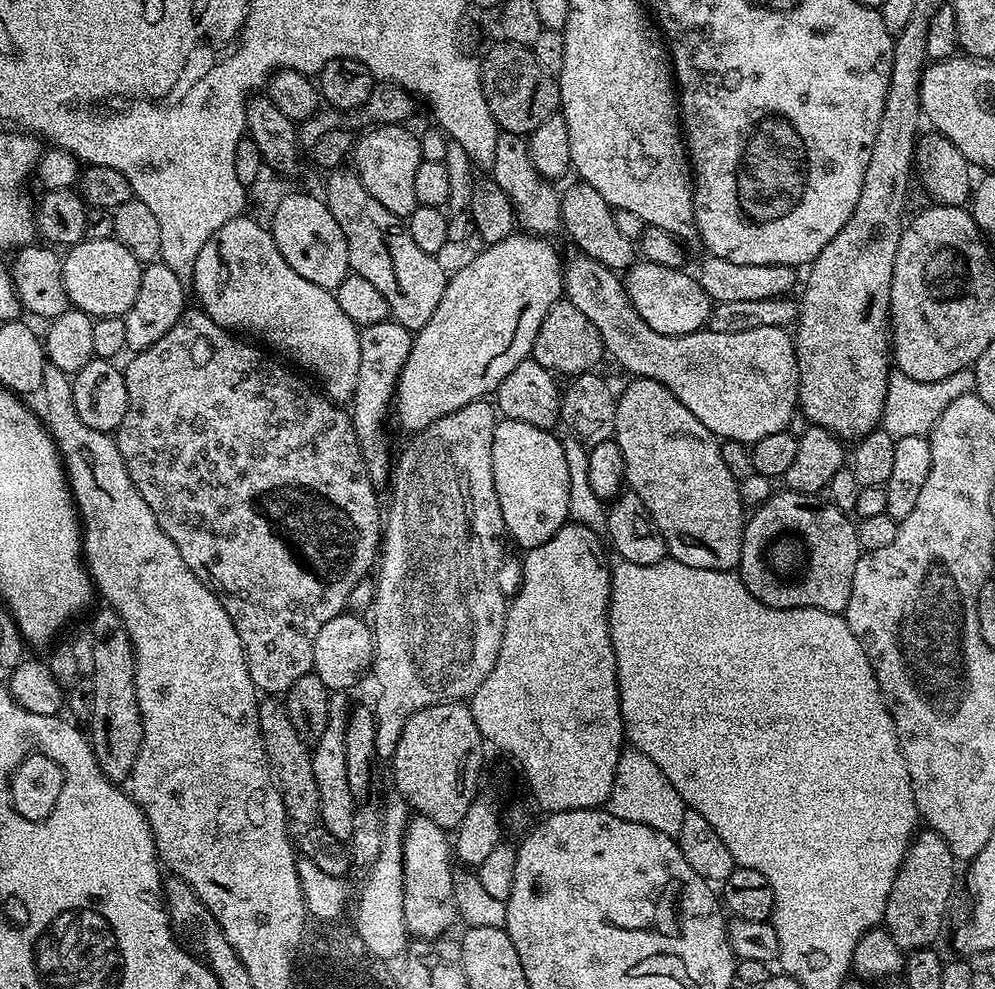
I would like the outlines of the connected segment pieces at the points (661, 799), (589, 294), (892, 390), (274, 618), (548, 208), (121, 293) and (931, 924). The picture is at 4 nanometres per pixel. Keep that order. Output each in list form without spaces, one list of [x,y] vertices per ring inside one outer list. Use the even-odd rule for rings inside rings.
[[[629,747],[620,753],[618,770],[614,770],[614,786],[610,790],[607,811],[618,818],[626,818],[626,822],[638,822],[642,826],[650,826],[662,834],[676,838],[682,830],[682,818],[686,811],[684,799],[670,786],[670,778],[658,770],[654,758],[646,758],[638,749]]]
[[[576,250],[573,253],[573,256],[569,260],[567,257],[563,261],[564,296],[574,306],[578,306],[578,310],[582,310],[582,314],[586,314],[586,318],[590,318],[590,322],[594,322],[594,330],[598,330],[598,334],[602,338],[605,353],[609,357],[613,356],[629,372],[627,374],[629,377],[662,382],[662,386],[666,386],[666,390],[670,390],[670,394],[674,394],[674,398],[678,398],[678,402],[682,402],[682,406],[686,406],[686,410],[690,410],[690,414],[694,414],[694,418],[698,418],[698,422],[702,422],[702,426],[706,426],[706,430],[710,430],[712,435],[721,441],[733,440],[739,444],[751,446],[759,442],[762,438],[766,438],[770,434],[783,432],[789,427],[788,423],[791,422],[792,415],[797,415],[798,412],[800,387],[798,386],[796,345],[793,337],[785,329],[775,328],[774,326],[762,326],[758,330],[746,330],[743,334],[718,334],[717,332],[707,330],[682,334],[681,336],[658,334],[654,330],[650,330],[650,326],[646,326],[646,322],[642,322],[642,314],[638,314],[638,310],[634,310],[634,306],[628,297],[628,291],[624,289],[624,281],[617,273],[611,272],[606,266],[602,266],[602,262],[594,262],[594,258],[590,258],[585,252]]]
[[[963,368],[950,378],[942,378],[938,382],[918,382],[906,374],[893,371],[888,377],[886,390],[886,406],[882,421],[883,431],[889,432],[895,440],[914,438],[915,436],[928,436],[938,422],[942,410],[954,402],[954,398],[969,395],[976,386],[976,373],[972,368]]]
[[[202,310],[195,311],[185,311],[178,323],[170,326],[170,330],[166,330],[166,334],[162,334],[162,338],[158,338],[158,342],[154,342],[154,346],[135,353],[131,357],[133,360],[129,362],[128,368],[125,367],[123,369],[128,405],[126,406],[126,418],[122,418],[122,422],[116,427],[114,439],[118,450],[122,454],[122,462],[126,462],[126,470],[130,474],[130,482],[134,482],[134,486],[138,490],[138,494],[142,494],[146,506],[150,506],[154,518],[158,518],[158,526],[162,526],[162,530],[172,539],[174,546],[178,546],[178,554],[182,554],[182,562],[186,562],[186,566],[190,566],[190,570],[194,570],[194,578],[198,578],[198,582],[205,584],[214,594],[214,598],[218,598],[218,602],[222,602],[226,614],[230,614],[230,622],[234,622],[234,630],[238,630],[238,638],[242,642],[246,666],[250,670],[250,678],[254,682],[256,689],[264,694],[286,694],[290,690],[290,686],[294,686],[294,682],[298,682],[298,678],[302,678],[312,672],[314,638],[318,638],[318,630],[322,630],[322,626],[326,626],[326,622],[330,622],[330,618],[340,615],[341,612],[347,609],[350,590],[354,590],[354,586],[358,586],[358,582],[369,575],[368,567],[371,564],[373,567],[377,563],[378,553],[382,548],[382,504],[380,508],[379,502],[376,501],[378,488],[377,485],[372,483],[370,474],[366,470],[366,462],[360,453],[360,443],[352,425],[351,415],[341,405],[329,400],[323,391],[317,390],[311,383],[309,383],[310,385],[303,384],[290,369],[283,368],[276,360],[271,360],[267,356],[267,354],[269,355],[267,351],[264,351],[265,353],[259,352],[255,348],[255,346],[257,347],[255,343],[249,342],[239,335],[227,332],[222,326],[218,326],[218,322],[214,322]]]
[[[501,131],[490,176],[498,182],[498,186],[502,186],[502,190],[506,190],[516,211],[516,223],[525,233],[552,238],[555,237],[556,231],[561,231],[560,192],[553,181],[546,180],[542,174],[538,174],[538,170],[534,170],[534,162],[530,162],[528,141],[525,137]]]
[[[83,239],[79,244],[71,245],[63,253],[62,259],[64,261],[62,278],[71,307],[80,308],[89,316],[99,318],[123,316],[130,310],[130,306],[134,306],[134,298],[138,298],[142,264],[116,239]]]
[[[917,831],[909,843],[884,907],[883,927],[888,929],[901,950],[930,948],[937,943],[935,940],[944,928],[948,899],[951,898],[952,887],[956,884],[958,861],[952,855],[950,846],[938,833],[923,831]]]

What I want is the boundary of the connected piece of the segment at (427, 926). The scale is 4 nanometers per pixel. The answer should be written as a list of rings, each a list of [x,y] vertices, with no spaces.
[[[416,814],[404,831],[404,897],[402,914],[406,918],[409,937],[418,940],[438,940],[452,923],[457,923],[456,883],[452,878],[454,848],[450,836],[430,818]]]

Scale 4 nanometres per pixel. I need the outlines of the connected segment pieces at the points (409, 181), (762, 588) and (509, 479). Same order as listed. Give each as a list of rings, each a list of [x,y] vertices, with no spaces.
[[[398,124],[372,126],[367,129],[369,132],[361,140],[359,137],[354,144],[354,171],[359,176],[362,186],[366,186],[366,190],[370,190],[373,198],[378,198],[378,202],[382,202],[382,206],[386,206],[390,214],[401,218],[407,218],[418,206],[414,198],[414,170],[418,170],[422,159],[420,144],[416,141],[415,134],[407,132],[406,129],[407,127]]]
[[[780,490],[747,517],[738,575],[746,590],[766,606],[817,608],[841,614],[846,610],[850,602],[850,586],[854,586],[854,566],[858,566],[862,549],[853,517],[821,500],[815,495],[803,496],[800,492]]]
[[[501,419],[497,423],[494,430],[494,442],[492,443],[492,473],[494,474],[494,490],[498,494],[498,506],[502,510],[502,518],[504,519],[505,533],[510,537],[514,543],[520,547],[520,550],[527,550],[530,548],[537,548],[542,546],[542,542],[550,542],[550,538],[554,538],[557,530],[563,524],[569,523],[570,517],[568,515],[568,503],[570,502],[570,470],[566,470],[566,454],[564,453],[564,446],[561,437],[556,437],[555,431],[547,428],[539,428],[538,426],[530,426],[530,422],[518,422],[517,420]]]

